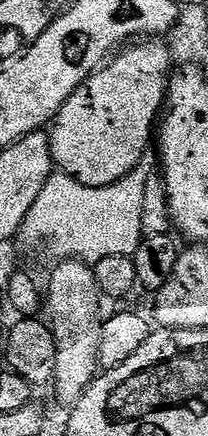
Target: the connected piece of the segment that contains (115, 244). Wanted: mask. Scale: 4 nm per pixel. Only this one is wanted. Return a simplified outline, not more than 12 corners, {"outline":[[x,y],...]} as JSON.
{"outline":[[143,161],[106,187],[50,175],[19,232],[96,265],[143,238]]}

